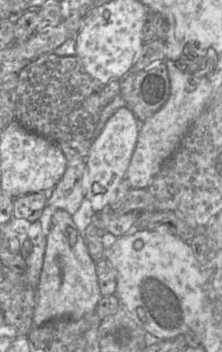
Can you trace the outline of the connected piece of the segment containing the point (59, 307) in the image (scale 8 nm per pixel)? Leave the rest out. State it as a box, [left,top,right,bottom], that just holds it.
[33,209,102,327]

